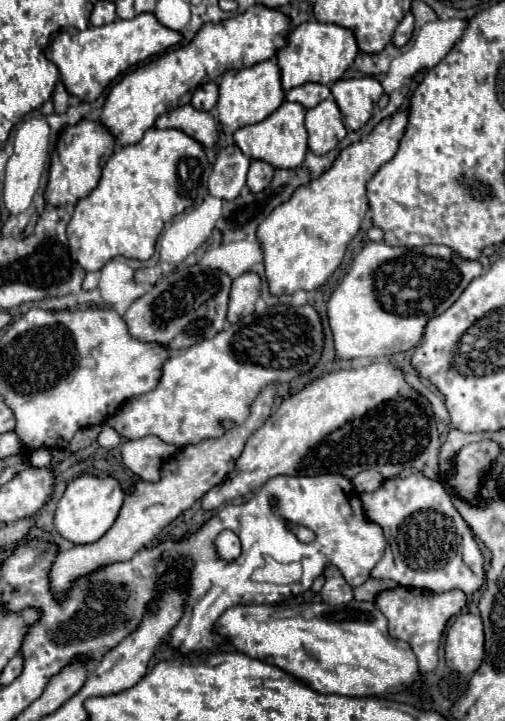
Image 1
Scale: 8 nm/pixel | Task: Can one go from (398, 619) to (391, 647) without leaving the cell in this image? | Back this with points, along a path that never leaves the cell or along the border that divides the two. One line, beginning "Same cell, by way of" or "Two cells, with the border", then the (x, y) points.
Two cells, with the border (374, 602), (377, 608), (387, 617), (391, 636), (404, 640), (411, 645), (418, 660), (420, 673), (423, 675)

